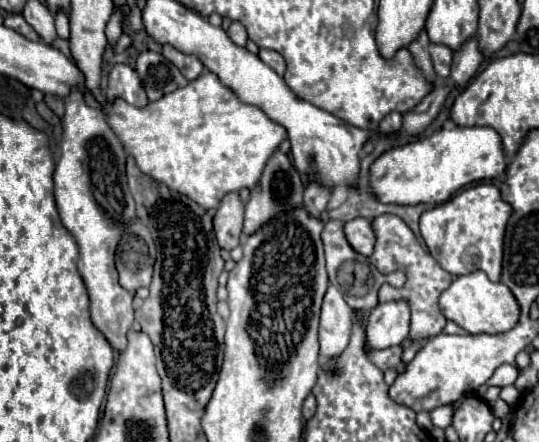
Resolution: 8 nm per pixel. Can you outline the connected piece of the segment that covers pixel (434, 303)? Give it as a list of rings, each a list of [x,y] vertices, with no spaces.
[[[377,216],[371,220],[371,228],[375,232],[375,250],[369,256],[369,262],[381,272],[381,274],[391,274],[395,270],[401,270],[407,280],[401,288],[393,288],[387,282],[379,288],[379,302],[399,302],[405,300],[411,310],[411,324],[409,324],[409,340],[429,340],[437,334],[443,332],[445,328],[445,316],[439,310],[439,296],[449,284],[453,282],[453,274],[445,272],[431,254],[427,254],[421,244],[417,242],[415,234],[409,230],[409,226],[399,218],[399,216]]]

